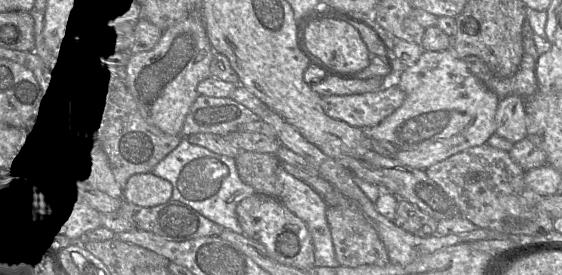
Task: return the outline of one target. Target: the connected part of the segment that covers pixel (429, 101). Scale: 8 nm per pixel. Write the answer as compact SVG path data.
M451 49L444 51L424 51L415 64L406 67L403 70L400 76L399 87L405 93L405 100L403 104L391 115L386 117L382 122L370 129L370 138L374 141L374 143L377 143L387 151L387 156L397 160L405 166L426 170L430 166L441 162L465 149L481 146L487 143L488 139L496 131L496 112L500 98L496 93L488 89L475 75L473 75L468 69L465 61L458 58Z

